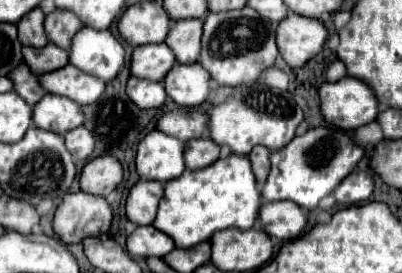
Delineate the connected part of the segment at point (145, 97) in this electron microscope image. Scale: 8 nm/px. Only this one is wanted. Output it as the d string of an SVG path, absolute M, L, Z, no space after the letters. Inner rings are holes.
M130 76L126 94L140 108L160 108L166 100L166 90L164 90L162 82L136 78L136 76Z

